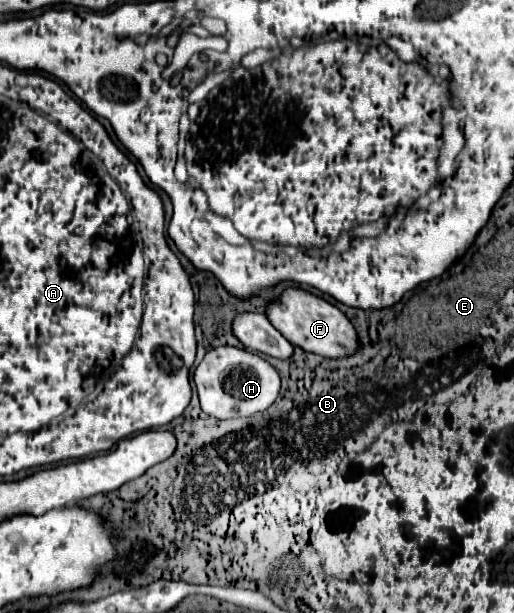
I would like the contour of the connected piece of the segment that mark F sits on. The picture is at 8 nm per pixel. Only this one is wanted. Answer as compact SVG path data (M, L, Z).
M287 288L281 294L281 300L269 306L267 318L291 344L303 348L305 352L313 352L325 358L345 358L359 352L359 336L347 316L339 308L311 292Z

